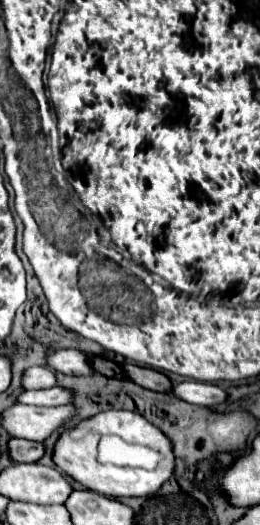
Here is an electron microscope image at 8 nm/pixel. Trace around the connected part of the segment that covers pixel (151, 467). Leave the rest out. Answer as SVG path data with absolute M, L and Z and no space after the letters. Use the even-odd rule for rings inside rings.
M104 411L96 417L78 423L74 429L66 429L54 449L54 461L56 465L68 473L72 479L80 481L86 489L102 493L106 497L144 497L152 495L152 491L158 491L172 475L174 475L174 451L172 441L168 435L164 435L156 425L148 423L142 415L132 411ZM104 435L118 435L129 443L129 463L100 463L98 461L98 443Z

